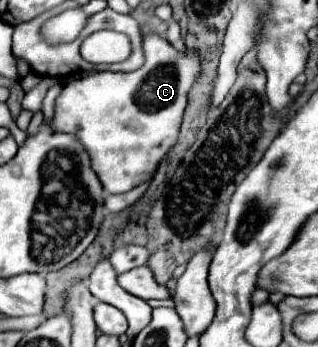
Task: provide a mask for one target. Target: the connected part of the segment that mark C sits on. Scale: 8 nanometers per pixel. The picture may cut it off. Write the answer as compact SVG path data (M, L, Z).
M141 31L145 39L145 63L131 73L91 73L63 85L57 101L53 127L63 133L73 133L81 139L91 155L91 165L107 193L127 193L149 181L169 149L177 143L179 127L187 107L187 95L201 75L201 55L197 51L179 51L165 37L153 31Z

